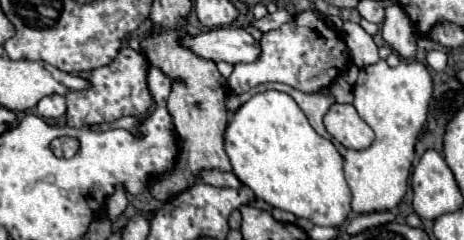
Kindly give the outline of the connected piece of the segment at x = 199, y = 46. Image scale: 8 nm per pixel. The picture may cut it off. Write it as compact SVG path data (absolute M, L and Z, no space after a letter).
M217 28L217 30L207 30L201 34L185 34L181 40L183 46L193 50L195 54L209 58L213 62L229 62L229 64L243 64L243 62L255 62L259 58L259 42L245 30L245 28Z

